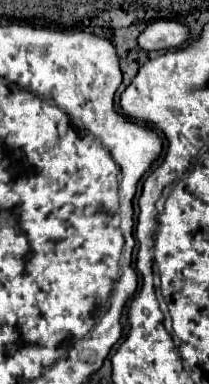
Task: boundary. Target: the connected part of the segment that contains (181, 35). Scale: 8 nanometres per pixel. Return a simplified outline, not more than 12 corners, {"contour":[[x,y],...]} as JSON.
{"contour":[[155,20],[139,36],[147,52],[179,48],[191,28]]}

